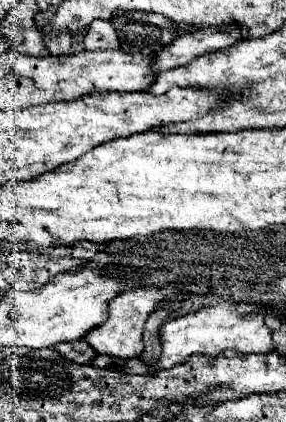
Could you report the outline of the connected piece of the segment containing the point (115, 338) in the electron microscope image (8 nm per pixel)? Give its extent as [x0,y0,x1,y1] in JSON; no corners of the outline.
[84,285,184,359]

